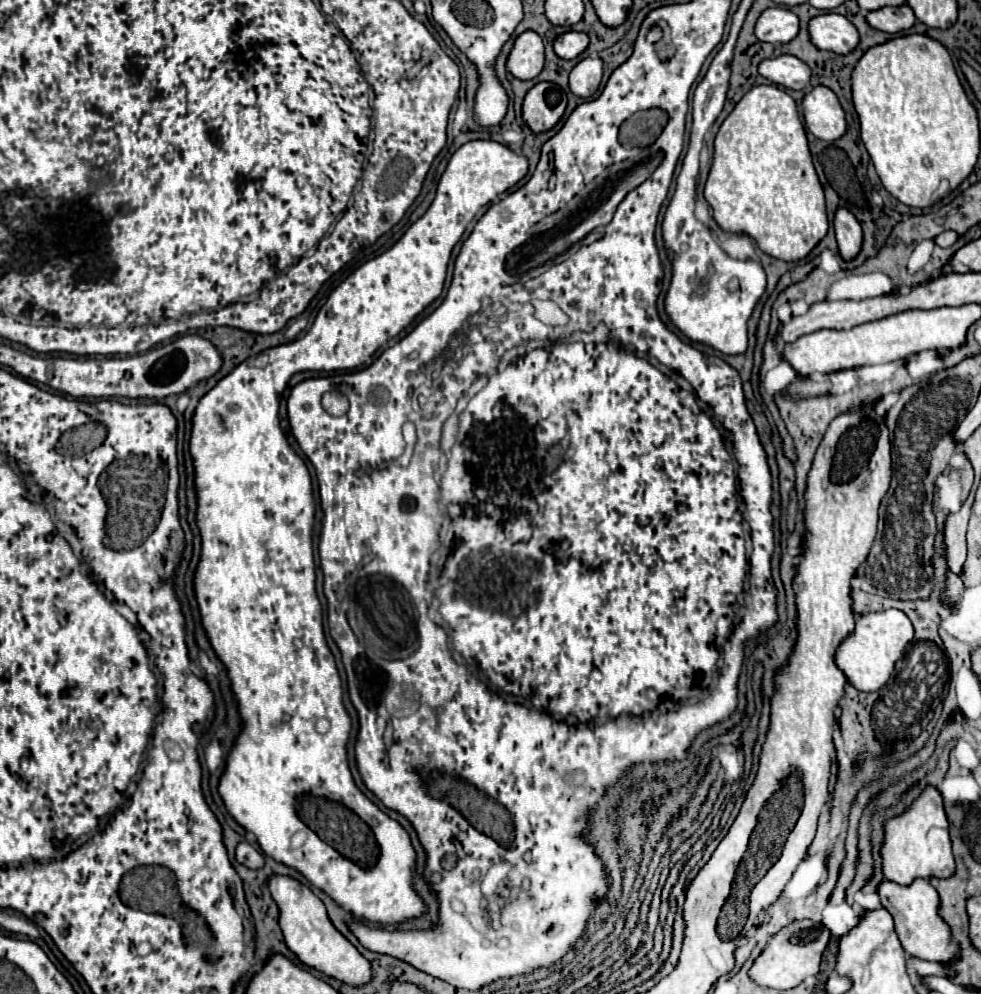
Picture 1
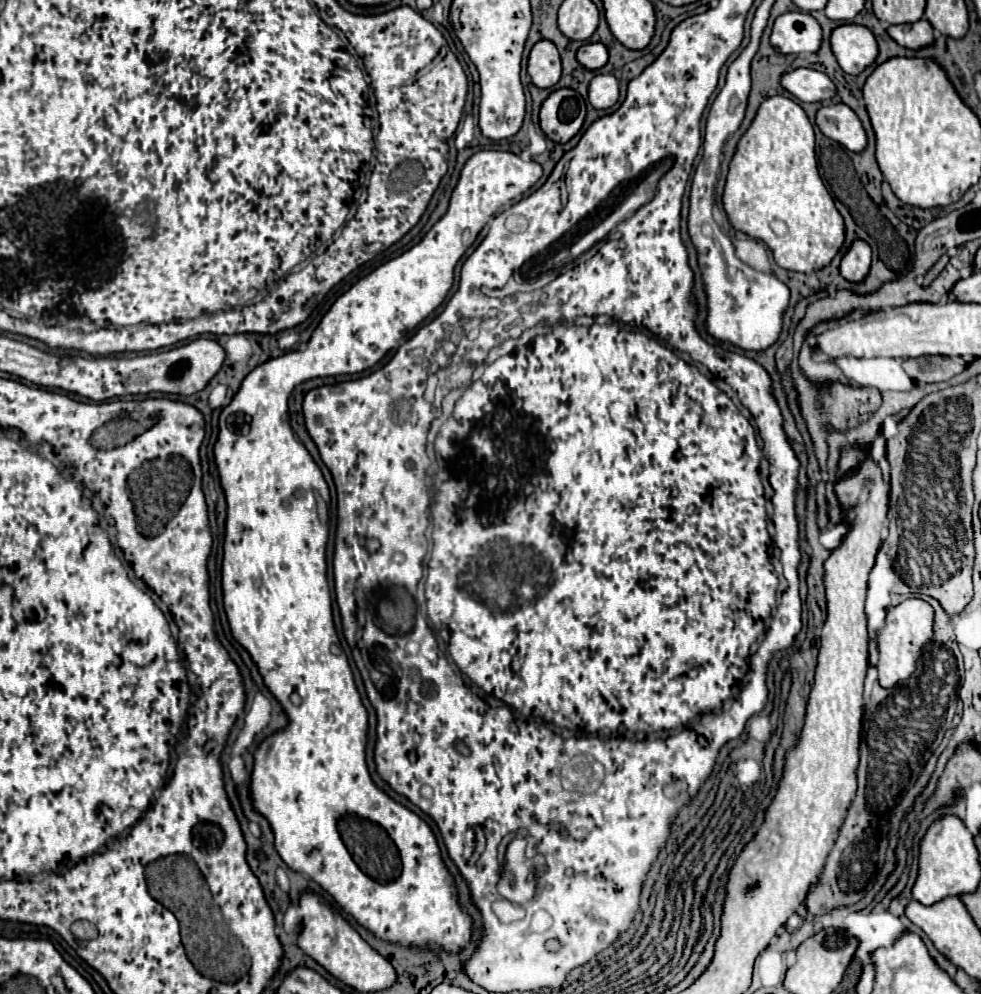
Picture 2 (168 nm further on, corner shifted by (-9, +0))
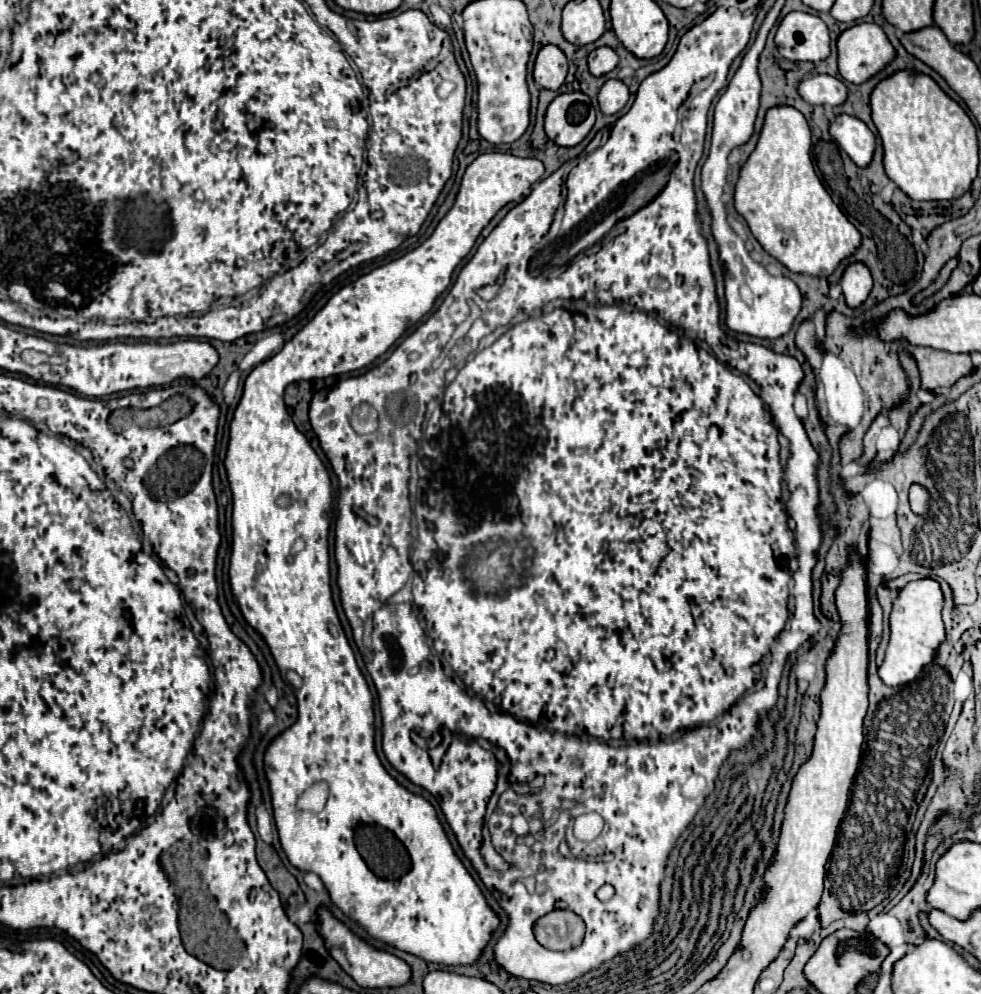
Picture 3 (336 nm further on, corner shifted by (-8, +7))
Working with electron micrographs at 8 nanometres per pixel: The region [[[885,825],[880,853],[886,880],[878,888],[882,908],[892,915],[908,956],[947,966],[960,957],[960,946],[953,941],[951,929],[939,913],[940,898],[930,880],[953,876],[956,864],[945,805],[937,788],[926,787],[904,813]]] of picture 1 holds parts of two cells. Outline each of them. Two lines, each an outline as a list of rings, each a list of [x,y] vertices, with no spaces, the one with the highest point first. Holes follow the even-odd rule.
[[[926,787],[904,813],[886,821],[881,854],[886,880],[909,886],[916,879],[947,879],[956,870],[949,832],[949,821],[943,799],[937,790]]]
[[[916,879],[909,886],[884,880],[878,888],[878,895],[882,908],[885,908],[894,919],[901,946],[908,956],[944,966],[960,957],[960,946],[953,941],[951,929],[939,913],[940,898],[930,880]]]

